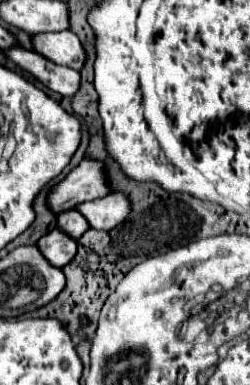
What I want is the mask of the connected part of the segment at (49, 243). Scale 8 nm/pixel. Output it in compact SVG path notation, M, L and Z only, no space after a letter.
M53 229L51 233L43 235L39 241L37 241L37 247L41 251L41 255L55 267L65 267L75 251L77 251L77 241L67 237L65 233L59 233L59 229Z

